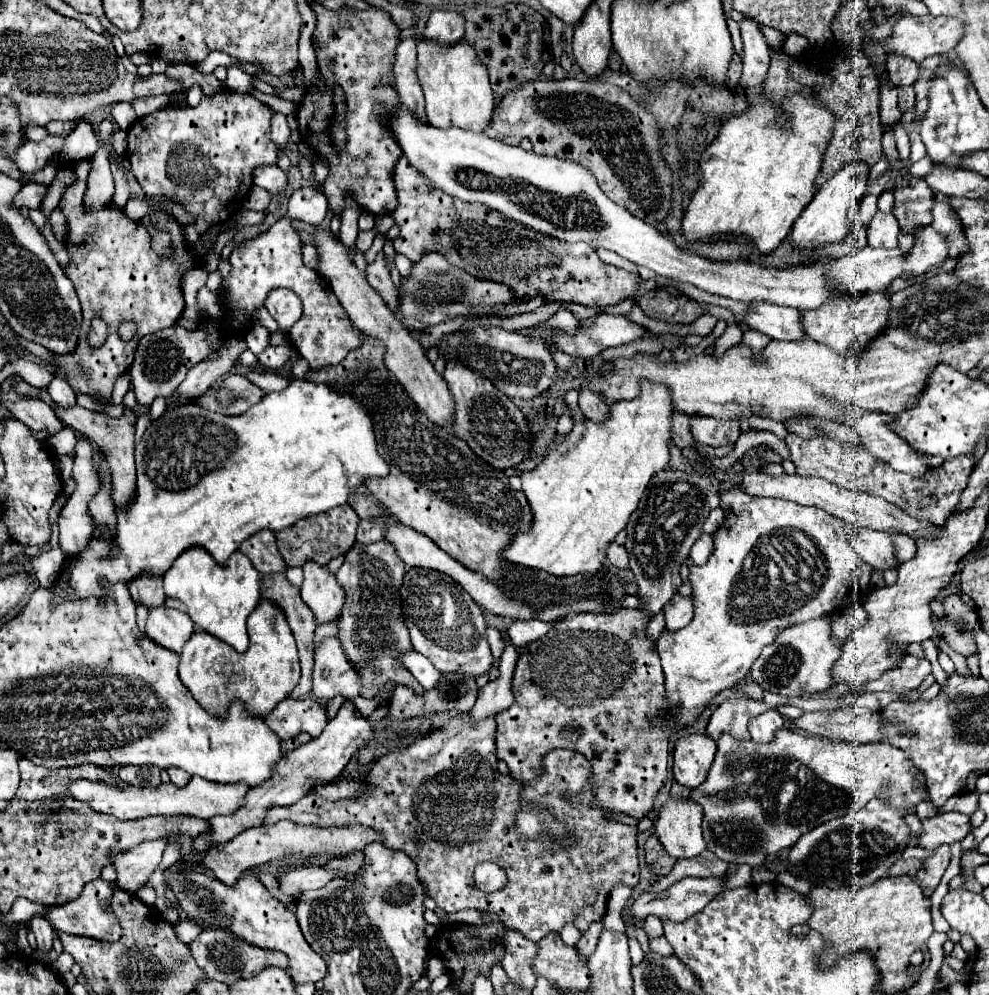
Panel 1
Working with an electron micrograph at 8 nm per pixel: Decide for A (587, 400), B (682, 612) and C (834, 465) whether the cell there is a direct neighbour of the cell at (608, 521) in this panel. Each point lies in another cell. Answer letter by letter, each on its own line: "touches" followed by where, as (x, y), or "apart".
A: touches (601, 421)
B: apart
C: apart

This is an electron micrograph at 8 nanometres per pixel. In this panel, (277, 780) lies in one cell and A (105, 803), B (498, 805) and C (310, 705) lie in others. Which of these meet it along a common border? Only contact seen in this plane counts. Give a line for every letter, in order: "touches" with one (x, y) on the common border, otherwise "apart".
A: touches (232, 812)
B: touches (284, 805)
C: touches (321, 731)

